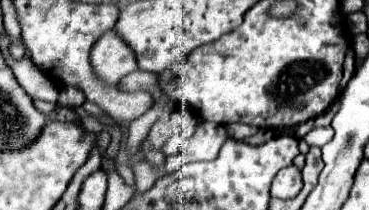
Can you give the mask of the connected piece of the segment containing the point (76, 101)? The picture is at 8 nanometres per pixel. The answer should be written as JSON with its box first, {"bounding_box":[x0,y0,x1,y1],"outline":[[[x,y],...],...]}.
{"bounding_box":[58,85,84,107],"outline":[[[70,85],[70,87],[64,87],[64,91],[60,91],[60,99],[58,99],[58,105],[72,105],[72,107],[80,107],[84,103],[84,93]]]}

